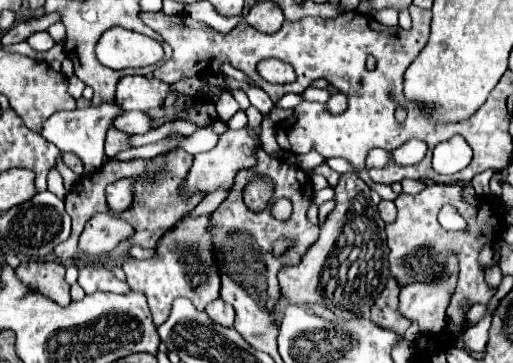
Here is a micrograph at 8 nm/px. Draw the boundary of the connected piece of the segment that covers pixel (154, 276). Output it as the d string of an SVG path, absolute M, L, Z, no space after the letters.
M190 212L182 216L166 234L158 240L154 256L146 260L124 258L122 270L126 274L126 284L132 290L140 290L148 298L154 322L160 326L168 314L174 298L188 298L198 310L204 310L208 302L220 296L220 272L214 258L214 248L210 248L210 214L192 218Z

